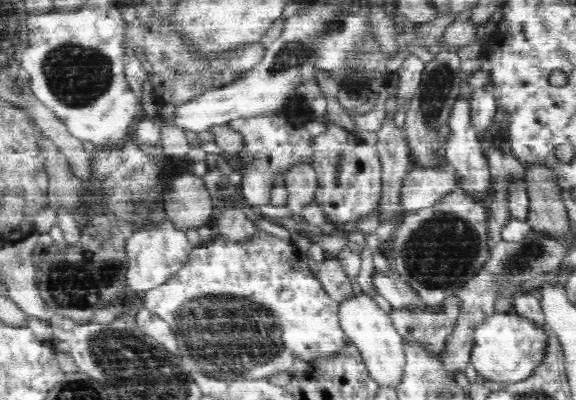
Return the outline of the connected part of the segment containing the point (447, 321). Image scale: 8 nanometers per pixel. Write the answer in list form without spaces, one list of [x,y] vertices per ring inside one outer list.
[[[449,299],[442,314],[393,308],[390,319],[397,332],[406,341],[417,341],[435,355],[446,347],[445,341],[457,326],[462,303],[459,299]]]

